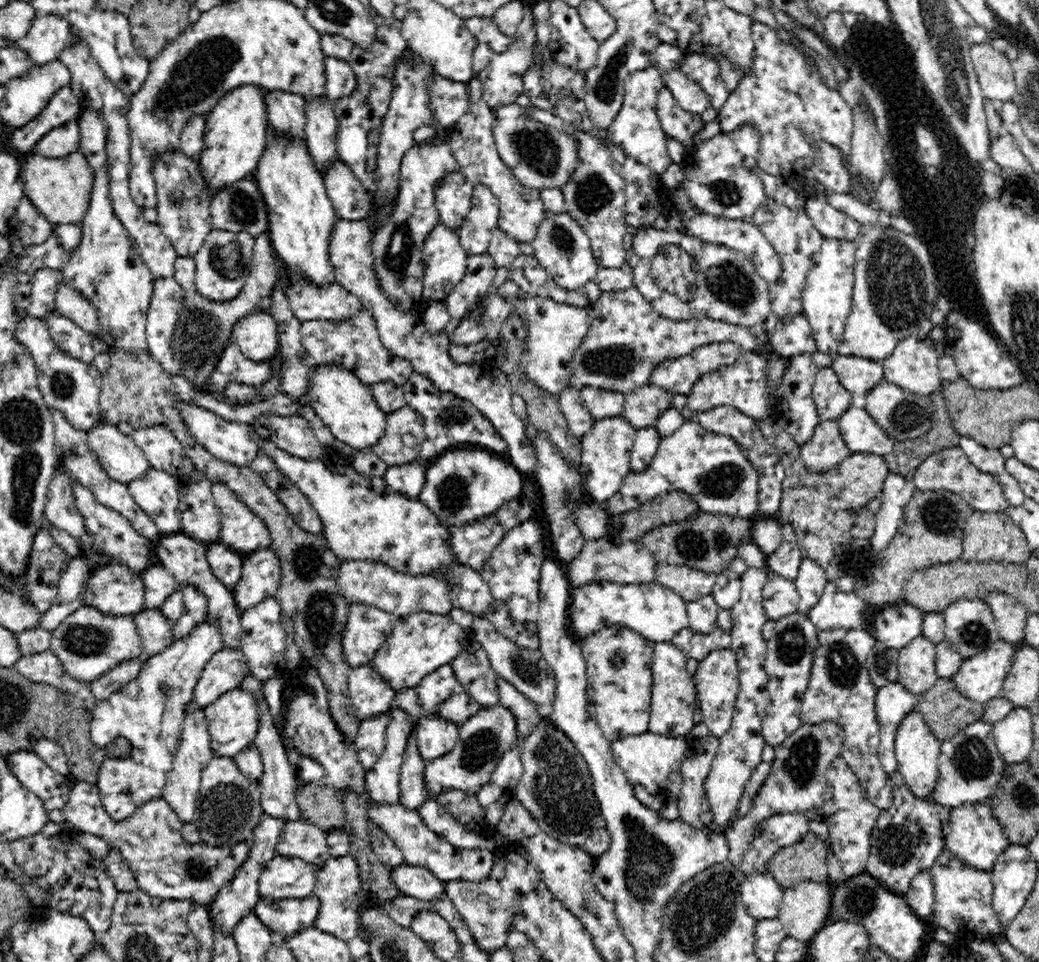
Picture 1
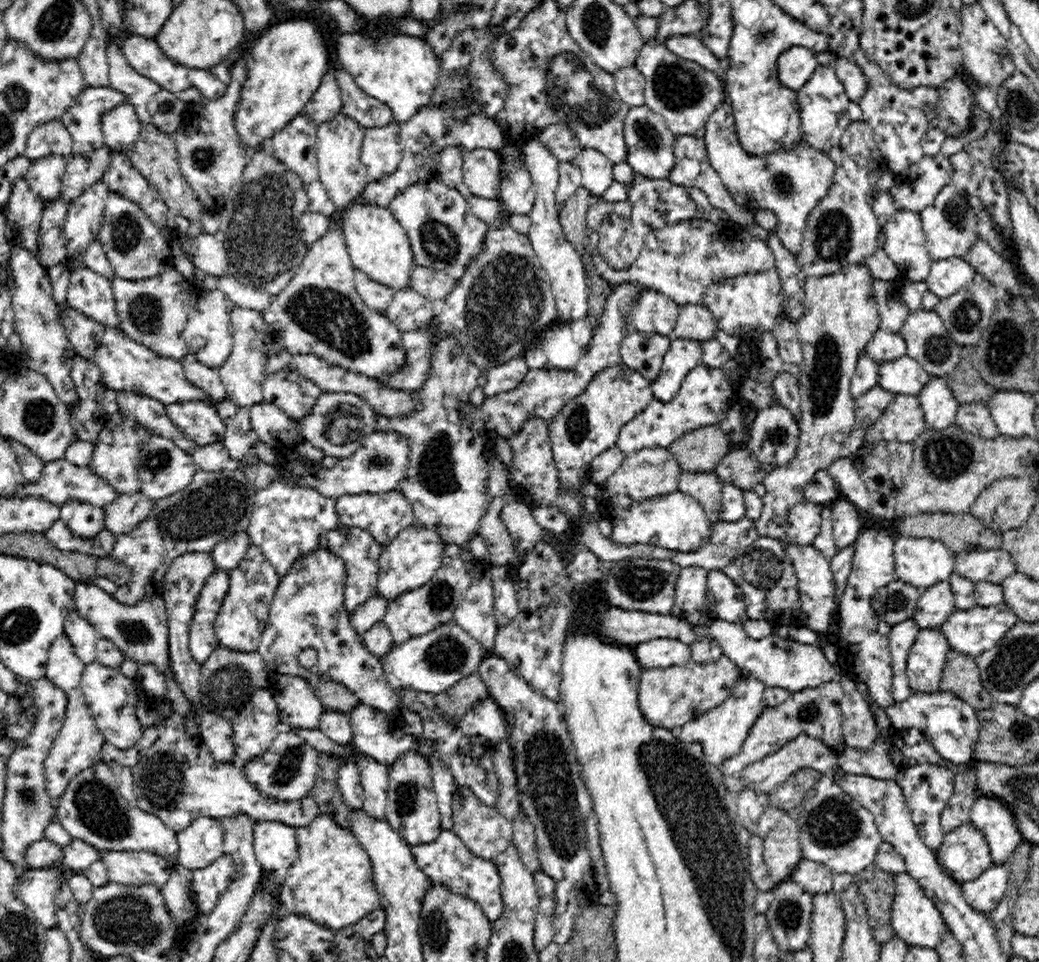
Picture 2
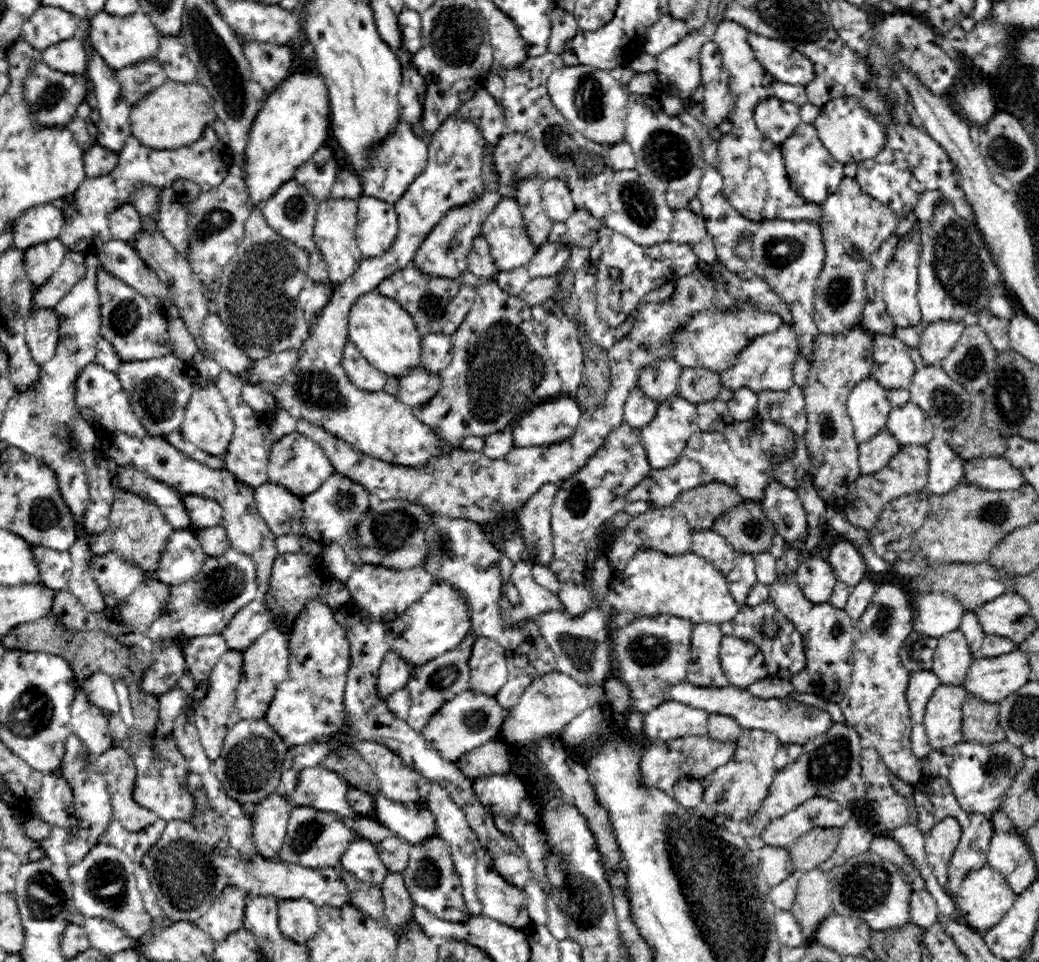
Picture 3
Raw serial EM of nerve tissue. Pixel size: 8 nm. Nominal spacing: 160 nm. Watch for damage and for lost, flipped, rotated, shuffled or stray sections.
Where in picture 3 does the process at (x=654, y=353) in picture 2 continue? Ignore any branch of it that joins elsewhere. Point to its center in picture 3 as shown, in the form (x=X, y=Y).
(x=639, y=410)

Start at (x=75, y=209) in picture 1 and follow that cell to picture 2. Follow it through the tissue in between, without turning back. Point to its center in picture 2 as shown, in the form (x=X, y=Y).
(x=206, y=29)

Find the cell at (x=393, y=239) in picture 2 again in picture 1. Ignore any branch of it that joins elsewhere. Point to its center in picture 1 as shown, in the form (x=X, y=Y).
(x=345, y=404)

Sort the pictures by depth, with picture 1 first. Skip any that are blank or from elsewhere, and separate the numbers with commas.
1, 3, 2

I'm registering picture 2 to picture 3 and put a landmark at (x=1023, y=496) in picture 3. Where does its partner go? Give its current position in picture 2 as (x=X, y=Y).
(x=1015, y=448)

